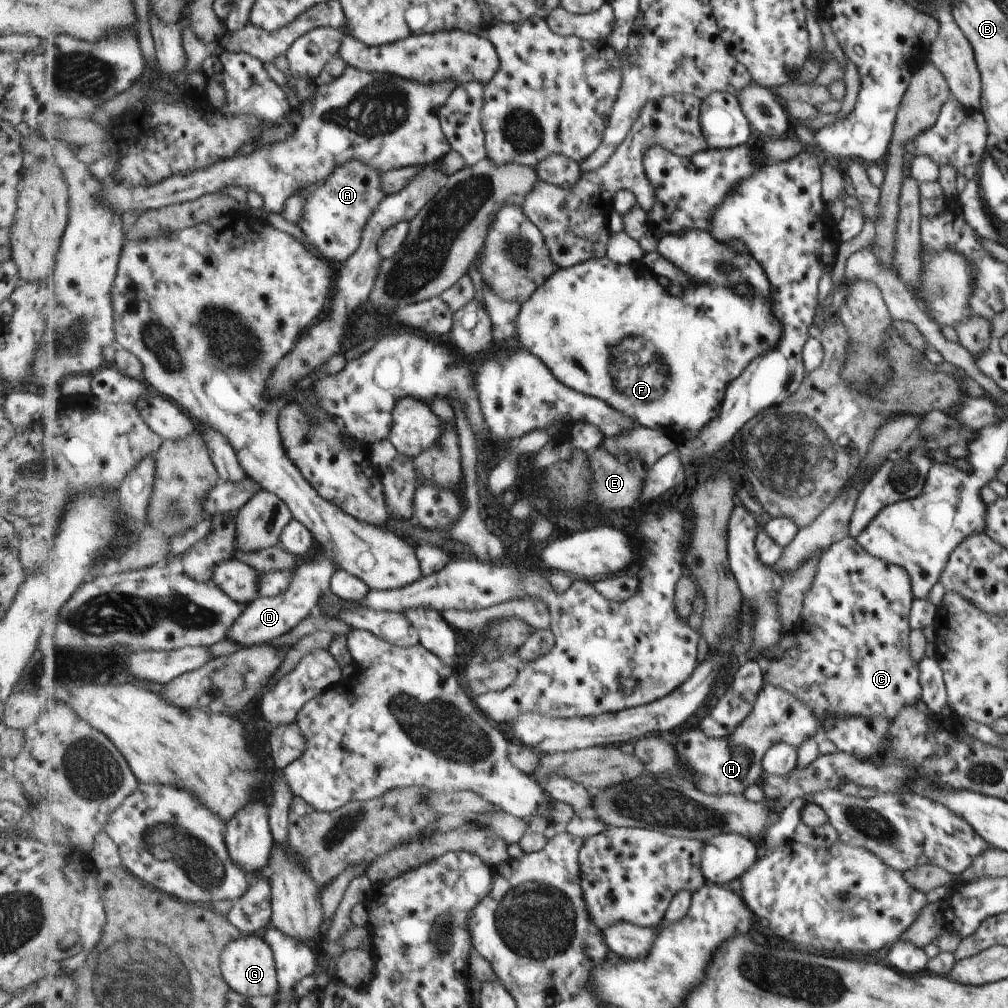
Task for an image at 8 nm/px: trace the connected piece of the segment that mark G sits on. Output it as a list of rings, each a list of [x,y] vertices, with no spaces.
[[[262,934],[243,935],[239,940],[231,941],[222,952],[221,968],[230,988],[246,997],[276,998],[280,993],[276,957]]]

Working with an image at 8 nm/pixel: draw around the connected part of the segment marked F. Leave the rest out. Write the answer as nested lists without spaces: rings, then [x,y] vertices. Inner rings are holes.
[[[704,230],[667,234],[661,238],[658,251],[692,278],[694,286],[688,289],[686,287],[683,288],[682,296],[669,294],[665,287],[659,284],[657,276],[642,262],[620,265],[607,257],[591,259],[574,267],[557,269],[557,272],[544,285],[541,285],[525,304],[522,304],[520,318],[518,319],[519,341],[529,352],[537,354],[556,378],[565,384],[566,387],[604,400],[608,405],[635,419],[637,426],[663,429],[667,434],[671,433],[679,439],[685,436],[691,438],[696,436],[699,431],[702,431],[720,413],[720,409],[723,407],[723,398],[726,396],[731,382],[735,381],[755,358],[765,354],[766,351],[777,346],[778,342],[781,342],[782,324],[778,323],[776,316],[770,309],[772,302],[770,301],[770,282],[767,274],[765,274],[763,267],[751,255],[734,253],[728,246],[714,239],[709,234],[709,231]],[[740,282],[747,283],[750,286],[752,294],[749,297],[739,296],[734,291],[734,286]]]

